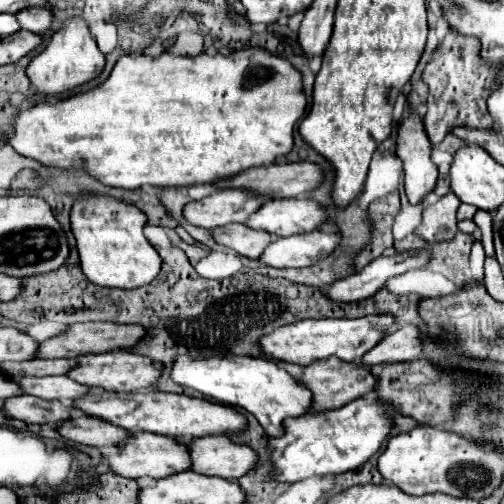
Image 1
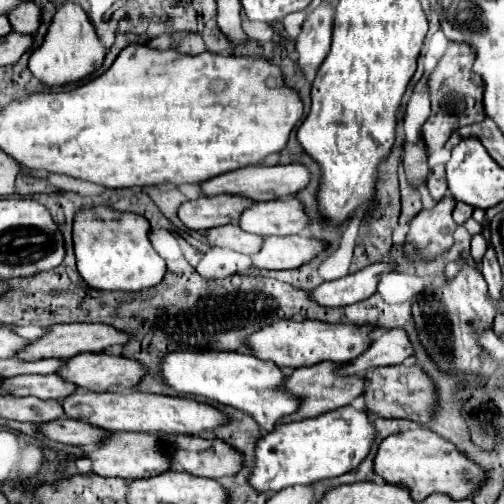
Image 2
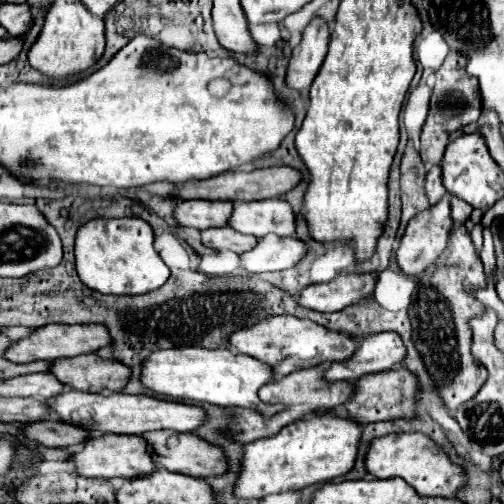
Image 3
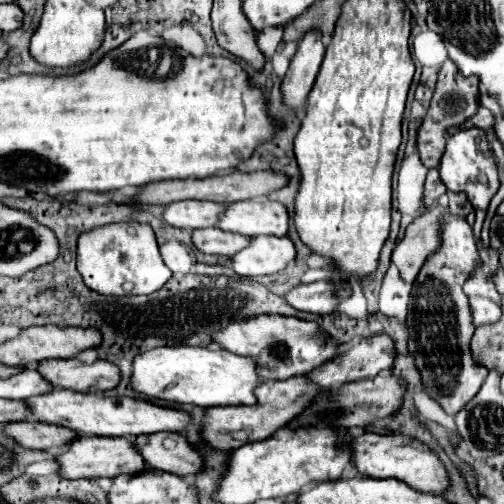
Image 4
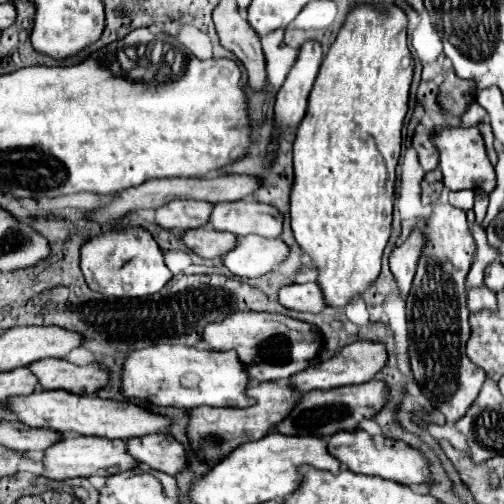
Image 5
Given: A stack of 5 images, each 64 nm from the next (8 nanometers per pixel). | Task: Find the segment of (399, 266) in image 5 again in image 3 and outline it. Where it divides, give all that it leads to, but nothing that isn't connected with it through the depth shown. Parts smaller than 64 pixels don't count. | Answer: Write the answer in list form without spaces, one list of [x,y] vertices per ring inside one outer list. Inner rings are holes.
[[[446,198],[440,200],[436,206],[430,206],[428,210],[416,214],[408,222],[406,232],[400,240],[400,248],[396,252],[396,262],[400,270],[406,276],[418,276],[422,270],[426,270],[426,266],[432,266],[440,258],[440,254],[446,250],[450,230],[452,230],[452,218],[450,218],[450,204]]]

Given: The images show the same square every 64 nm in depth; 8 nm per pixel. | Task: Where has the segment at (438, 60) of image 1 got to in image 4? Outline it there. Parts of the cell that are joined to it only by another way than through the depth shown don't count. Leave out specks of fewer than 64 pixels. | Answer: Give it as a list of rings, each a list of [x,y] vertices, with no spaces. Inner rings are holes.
[[[446,60],[440,74],[438,74],[438,84],[434,90],[434,98],[430,104],[430,110],[426,118],[422,120],[416,136],[416,148],[420,154],[420,160],[426,168],[436,168],[440,164],[442,152],[444,152],[444,140],[446,140],[446,128],[454,124],[462,124],[476,112],[476,94],[478,94],[478,80],[476,76],[464,78],[458,68],[452,64],[452,60]]]

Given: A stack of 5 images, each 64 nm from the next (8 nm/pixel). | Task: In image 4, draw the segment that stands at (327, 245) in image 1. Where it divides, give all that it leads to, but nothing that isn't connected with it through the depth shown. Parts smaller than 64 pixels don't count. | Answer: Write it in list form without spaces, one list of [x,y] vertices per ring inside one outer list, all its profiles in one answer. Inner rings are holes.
[[[254,236],[250,244],[230,258],[230,268],[242,278],[276,274],[296,256],[294,244],[284,236]]]

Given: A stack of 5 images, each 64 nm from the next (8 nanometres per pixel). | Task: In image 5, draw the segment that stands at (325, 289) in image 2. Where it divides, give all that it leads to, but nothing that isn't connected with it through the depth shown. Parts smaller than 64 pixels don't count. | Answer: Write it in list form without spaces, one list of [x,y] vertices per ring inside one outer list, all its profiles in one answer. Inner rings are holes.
[[[316,282],[310,284],[288,284],[278,290],[276,300],[290,310],[298,312],[322,312],[326,308],[322,292]]]

